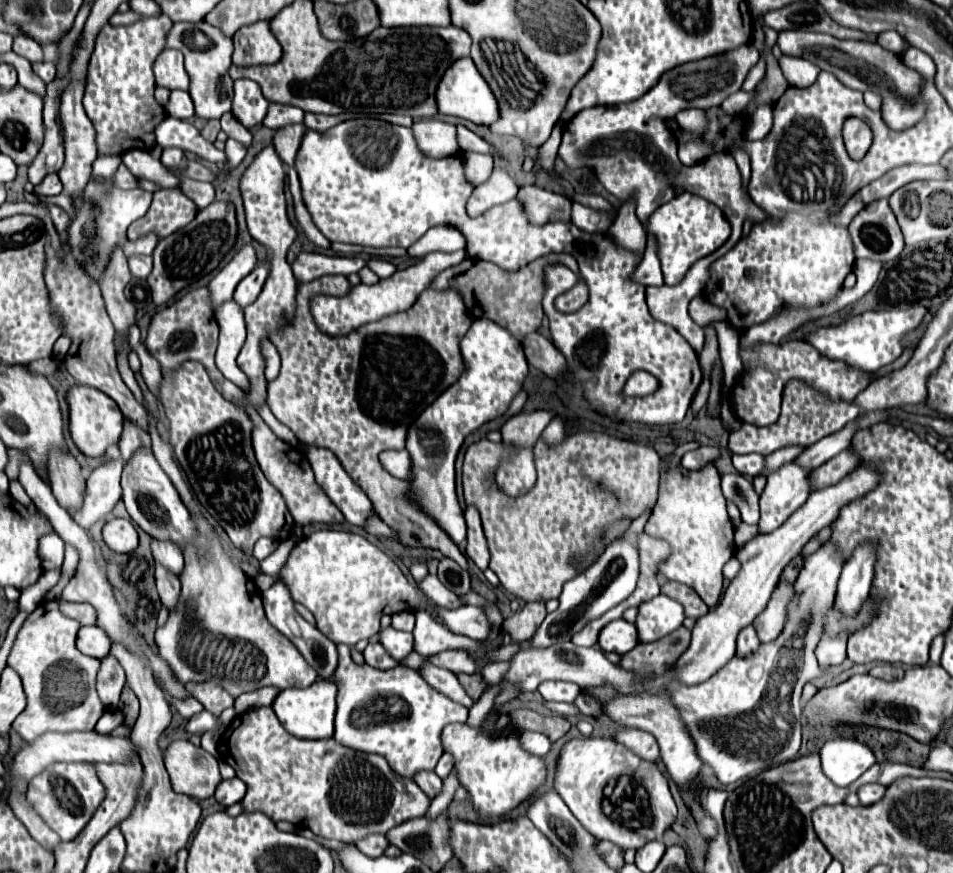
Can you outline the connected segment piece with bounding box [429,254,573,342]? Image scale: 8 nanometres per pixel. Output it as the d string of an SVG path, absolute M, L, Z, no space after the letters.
M571 254L543 256L543 258L537 258L527 268L523 268L515 274L507 274L491 262L467 258L459 266L447 268L441 274L437 274L437 278L429 284L429 288L439 290L439 292L455 290L457 294L461 294L461 298L463 298L463 302L465 302L465 306L467 306L467 310L471 312L473 318L489 318L489 320L497 322L499 326L503 326L505 330L509 330L511 336L515 336L521 342L523 336L527 336L531 332L537 332L541 328L541 322L543 322L541 268L547 262L561 262L561 264L571 266L573 256Z

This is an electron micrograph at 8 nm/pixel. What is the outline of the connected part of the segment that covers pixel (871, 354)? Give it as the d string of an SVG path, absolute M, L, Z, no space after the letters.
M913 306L907 310L885 310L885 312L865 312L851 322L843 322L835 328L821 328L811 334L807 340L825 356L835 360L845 360L851 366L861 370L877 372L879 368L895 362L903 354L903 338L913 332L923 316L927 314L925 306Z

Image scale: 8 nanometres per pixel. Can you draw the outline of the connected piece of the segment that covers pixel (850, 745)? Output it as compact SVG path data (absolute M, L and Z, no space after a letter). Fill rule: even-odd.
M835 738L827 740L819 752L823 772L835 786L849 786L869 766L873 766L875 754L865 744L855 739Z

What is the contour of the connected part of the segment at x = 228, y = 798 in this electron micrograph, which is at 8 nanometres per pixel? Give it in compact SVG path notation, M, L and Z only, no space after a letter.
M239 778L223 780L215 790L215 798L223 806L233 806L233 804L241 802L243 796L245 796L245 782Z

